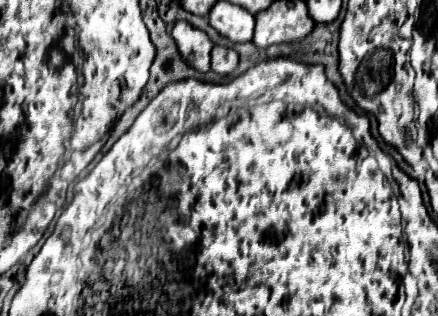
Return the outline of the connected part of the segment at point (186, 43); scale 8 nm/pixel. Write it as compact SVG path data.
M178 22L172 30L172 38L178 44L178 50L188 66L198 72L210 70L210 52L214 48L206 32L192 28L188 22Z

